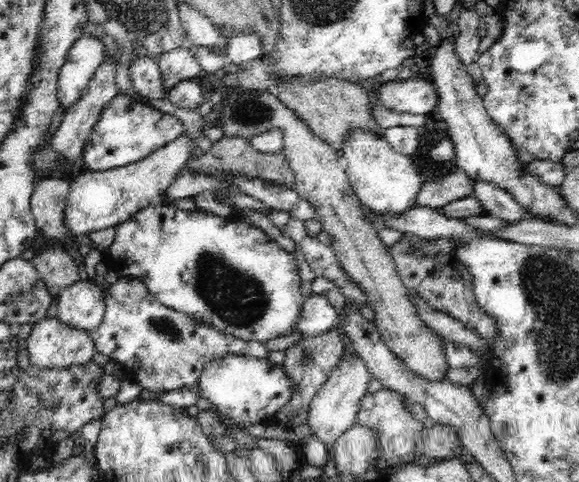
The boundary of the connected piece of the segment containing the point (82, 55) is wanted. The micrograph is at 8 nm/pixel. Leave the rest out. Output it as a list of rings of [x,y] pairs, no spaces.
[[[86,34],[78,37],[66,51],[64,65],[58,71],[56,91],[65,112],[82,97],[106,53],[106,47],[99,38]]]

